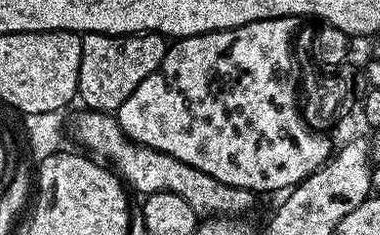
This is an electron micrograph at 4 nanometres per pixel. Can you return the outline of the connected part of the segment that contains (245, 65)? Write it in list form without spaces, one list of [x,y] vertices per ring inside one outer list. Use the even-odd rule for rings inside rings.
[[[280,16],[270,20],[247,22],[238,28],[222,28],[215,32],[204,32],[202,36],[182,36],[174,39],[166,47],[163,62],[157,67],[155,74],[146,78],[135,90],[135,94],[131,94],[131,98],[127,98],[127,102],[123,102],[123,106],[117,108],[115,115],[119,126],[136,144],[154,148],[163,154],[171,154],[175,158],[179,158],[179,162],[187,162],[187,166],[195,166],[195,170],[203,170],[203,174],[211,174],[211,178],[219,178],[219,182],[223,182],[227,186],[247,188],[254,194],[281,191],[284,193],[286,190],[292,189],[302,180],[306,180],[312,172],[323,167],[331,156],[328,140],[330,137],[315,132],[305,125],[305,117],[301,115],[299,72],[295,64],[293,68],[292,40],[293,35],[297,32],[297,24],[299,24],[299,20],[296,16]]]

